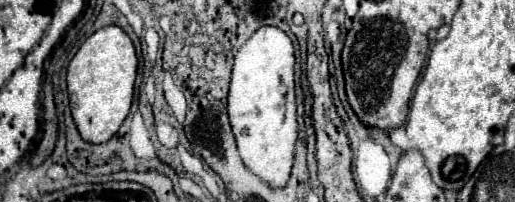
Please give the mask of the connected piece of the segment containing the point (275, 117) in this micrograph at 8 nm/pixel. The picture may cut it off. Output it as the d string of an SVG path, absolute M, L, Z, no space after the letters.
M274 26L258 28L234 56L228 92L228 116L234 126L236 146L242 162L268 186L288 184L296 145L295 49L292 40Z

